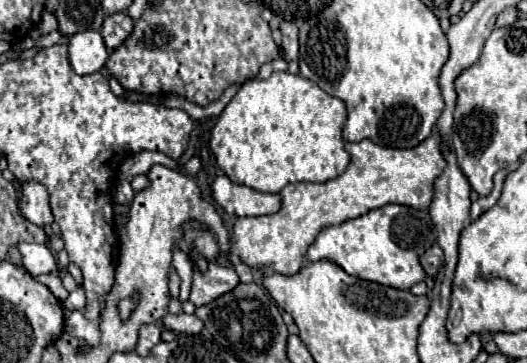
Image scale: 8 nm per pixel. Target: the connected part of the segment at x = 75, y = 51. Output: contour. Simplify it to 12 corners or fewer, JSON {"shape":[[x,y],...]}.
{"shape":[[99,31],[69,41],[79,75],[101,71],[109,53]]}

